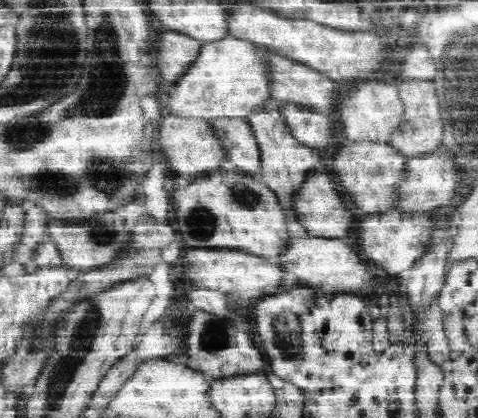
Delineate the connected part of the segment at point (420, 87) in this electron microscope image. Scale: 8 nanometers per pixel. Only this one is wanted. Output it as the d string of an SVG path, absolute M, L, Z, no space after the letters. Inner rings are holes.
M432 78L405 80L398 86L399 95L401 95L405 109L407 109L407 124L403 126L403 131L390 141L390 144L402 150L410 158L442 147L446 140L447 129L445 129L441 99L439 99L439 92L437 92L437 80Z

